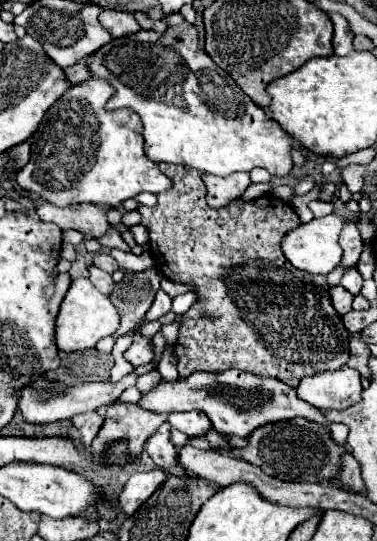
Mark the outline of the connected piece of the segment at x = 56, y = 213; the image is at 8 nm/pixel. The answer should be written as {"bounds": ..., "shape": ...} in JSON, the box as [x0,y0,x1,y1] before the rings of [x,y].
{"bounds":[36,202,110,238],"shape":[[[44,202],[36,208],[36,214],[38,214],[40,220],[52,222],[60,230],[74,228],[74,230],[82,232],[86,238],[100,238],[110,228],[108,218],[106,218],[106,210],[96,206],[96,204],[80,204],[80,206],[58,208],[58,206]]]}

